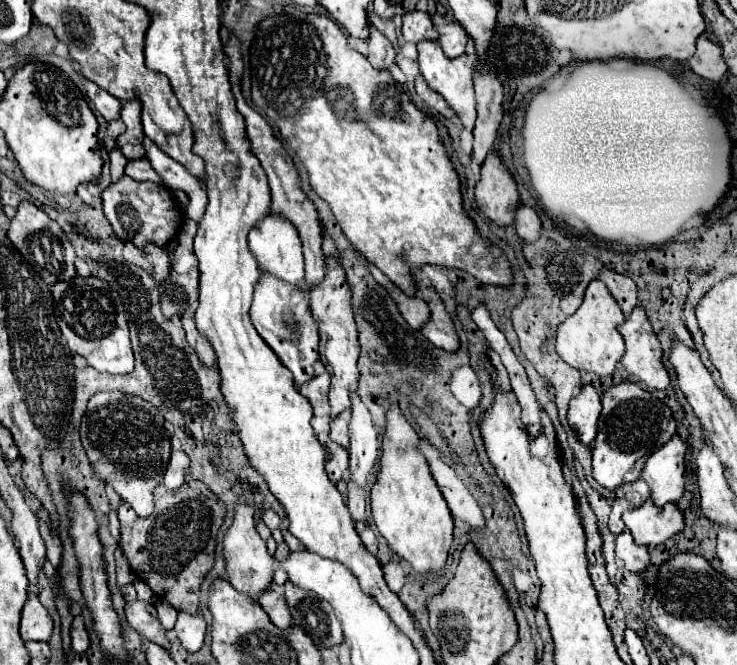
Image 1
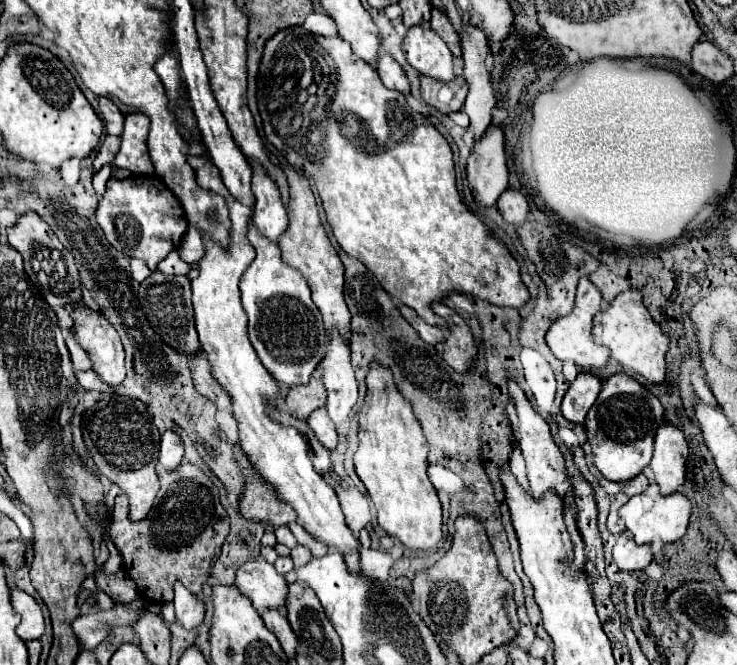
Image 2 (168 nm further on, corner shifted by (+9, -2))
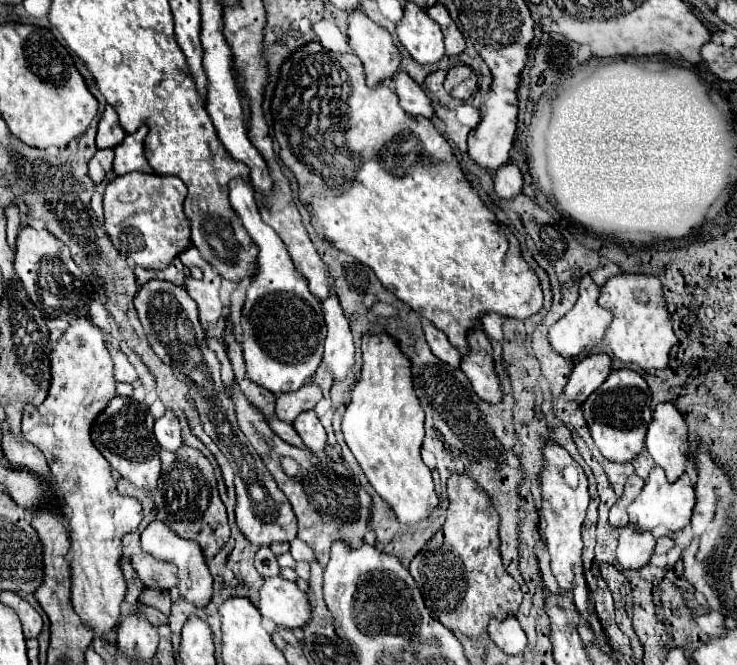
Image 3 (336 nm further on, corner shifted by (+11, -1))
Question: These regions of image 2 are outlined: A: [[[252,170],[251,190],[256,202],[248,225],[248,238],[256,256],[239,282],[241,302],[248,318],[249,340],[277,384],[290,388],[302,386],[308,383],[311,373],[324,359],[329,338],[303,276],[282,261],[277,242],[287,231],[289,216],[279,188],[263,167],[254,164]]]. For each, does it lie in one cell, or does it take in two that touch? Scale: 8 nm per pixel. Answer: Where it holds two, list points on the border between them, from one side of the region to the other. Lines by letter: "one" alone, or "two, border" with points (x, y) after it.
A: two, border (251, 220), (260, 234), (276, 243)

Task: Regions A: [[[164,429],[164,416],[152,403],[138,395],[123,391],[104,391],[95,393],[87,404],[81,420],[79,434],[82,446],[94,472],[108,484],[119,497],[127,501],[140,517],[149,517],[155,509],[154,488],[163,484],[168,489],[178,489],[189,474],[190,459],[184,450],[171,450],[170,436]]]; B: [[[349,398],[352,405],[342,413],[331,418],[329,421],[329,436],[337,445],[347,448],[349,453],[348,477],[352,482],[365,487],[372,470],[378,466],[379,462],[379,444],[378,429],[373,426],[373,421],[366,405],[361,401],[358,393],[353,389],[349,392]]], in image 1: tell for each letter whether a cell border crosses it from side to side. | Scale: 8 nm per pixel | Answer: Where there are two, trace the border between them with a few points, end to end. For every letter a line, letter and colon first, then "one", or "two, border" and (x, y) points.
A: two, border (172, 451), (160, 481), (161, 483)
B: two, border (349, 409), (348, 428), (347, 447)

